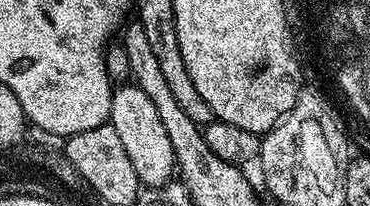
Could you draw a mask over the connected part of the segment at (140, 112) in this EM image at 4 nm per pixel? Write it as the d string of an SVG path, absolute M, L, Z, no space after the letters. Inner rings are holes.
M117 86L112 93L108 117L114 133L118 133L126 154L130 156L130 165L134 165L134 173L138 173L141 184L151 189L173 182L174 172L177 170L174 145L170 145L166 125L162 125L158 109L154 109L150 97L146 97L146 93L142 93L142 89L138 86Z

